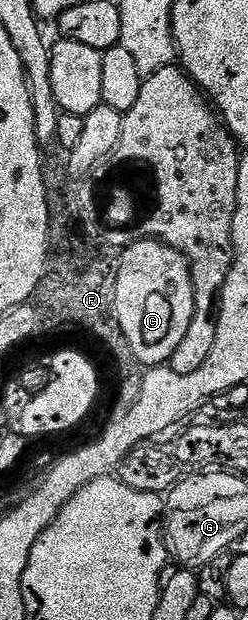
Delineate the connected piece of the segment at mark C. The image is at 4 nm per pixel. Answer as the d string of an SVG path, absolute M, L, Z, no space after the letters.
M159 239L141 240L126 246L118 257L118 284L115 294L116 316L126 336L130 353L137 362L149 368L170 361L178 344L185 338L195 311L195 289L192 287L191 267L184 254L160 242Z

